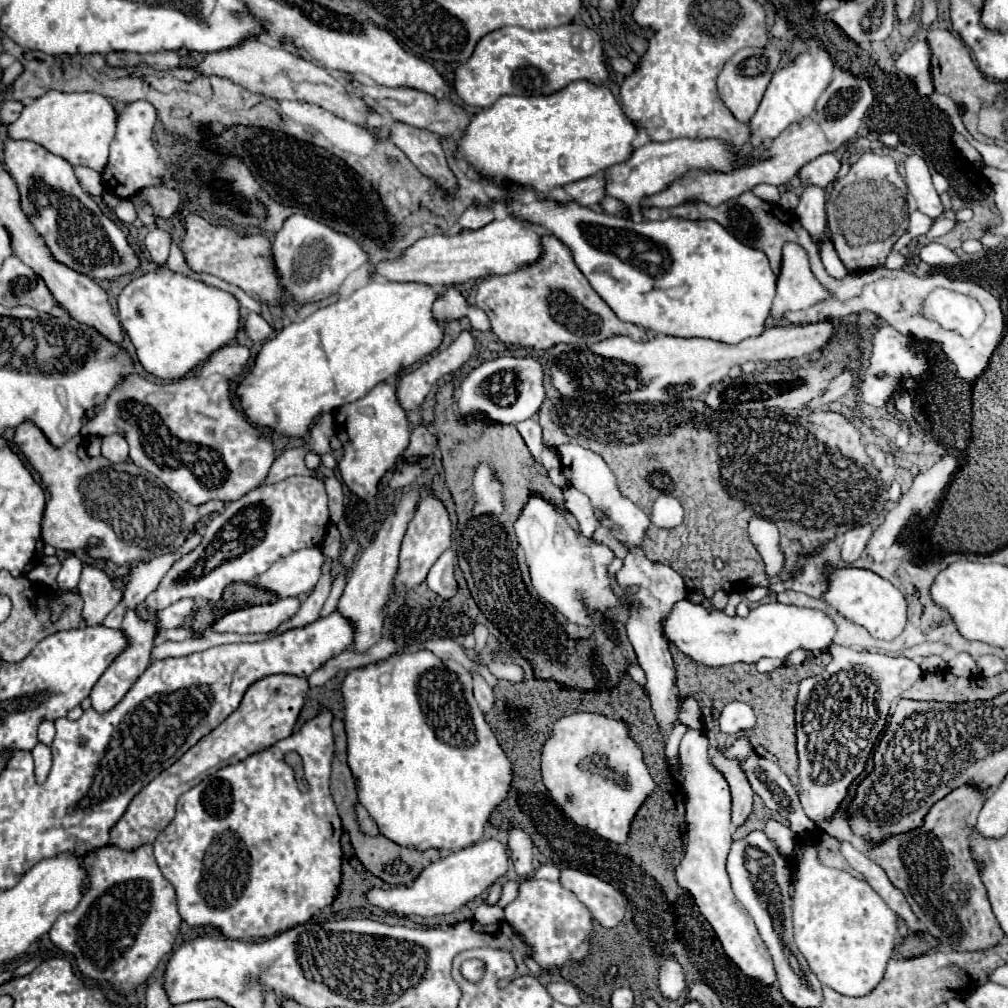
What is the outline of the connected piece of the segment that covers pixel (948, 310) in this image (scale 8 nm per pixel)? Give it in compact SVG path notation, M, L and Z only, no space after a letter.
M941 288L929 294L923 314L937 320L943 328L959 328L963 336L973 334L985 316L977 300Z

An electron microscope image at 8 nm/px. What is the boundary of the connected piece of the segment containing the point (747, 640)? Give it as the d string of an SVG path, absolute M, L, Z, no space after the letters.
M687 598L673 604L667 620L663 620L663 638L675 644L683 654L705 666L729 666L737 662L753 664L763 656L785 658L797 648L827 650L835 634L833 622L819 610L765 602L751 608L747 618L729 616L723 610L711 610Z

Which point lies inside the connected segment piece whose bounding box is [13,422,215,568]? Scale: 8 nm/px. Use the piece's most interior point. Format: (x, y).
(132, 513)

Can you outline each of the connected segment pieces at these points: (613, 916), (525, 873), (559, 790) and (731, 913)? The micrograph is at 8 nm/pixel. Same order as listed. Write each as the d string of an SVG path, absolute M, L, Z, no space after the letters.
M577 868L561 870L561 884L571 890L603 928L615 928L625 914L627 900L605 880Z
M509 830L509 848L511 848L511 862L515 866L515 872L521 878L529 878L533 876L533 850L535 844L531 840L531 836L527 836L527 832L523 830Z
M575 712L563 716L555 722L553 734L543 746L541 752L541 776L543 784L549 790L551 798L557 806L581 828L587 828L601 836L603 840L625 844L631 824L643 806L643 802L655 792L655 782L649 774L649 768L643 760L643 752L639 744L629 734L629 724L623 720L611 720L607 716L599 716L595 712Z
M687 730L681 740L681 766L683 766L683 790L685 792L685 819L687 825L687 852L681 864L675 868L675 878L681 888L691 892L699 912L713 926L717 938L721 940L727 956L741 968L749 978L761 984L773 984L775 970L771 956L761 942L751 916L735 902L725 858L733 842L735 826L731 824L731 792L727 788L725 776L711 764L709 758L709 738L703 730Z

